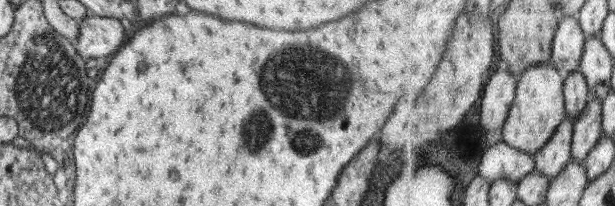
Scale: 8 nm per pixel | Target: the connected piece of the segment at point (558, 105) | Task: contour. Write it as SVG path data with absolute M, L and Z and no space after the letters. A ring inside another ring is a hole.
M553 62L538 63L528 69L521 78L518 98L504 128L504 141L534 154L546 147L569 118L566 83L567 74Z

